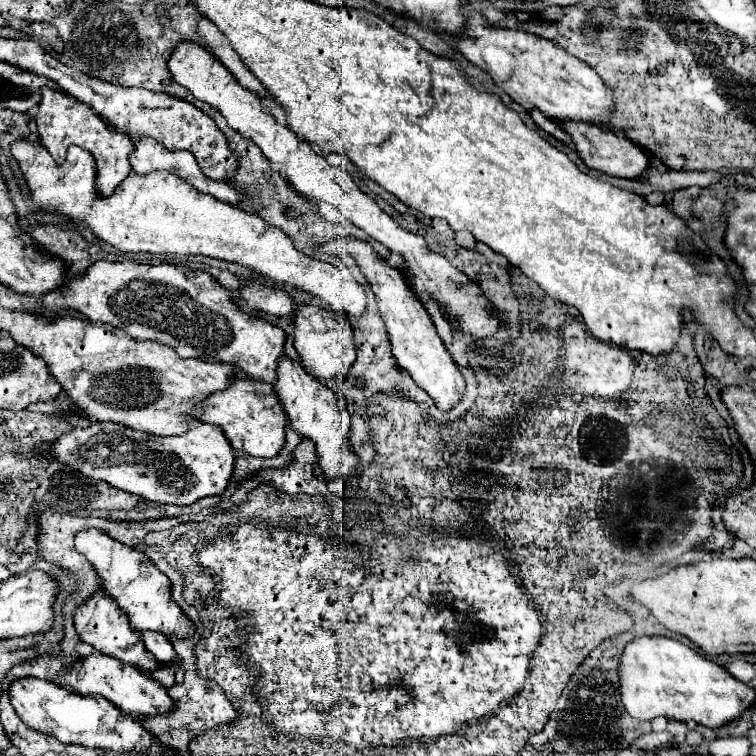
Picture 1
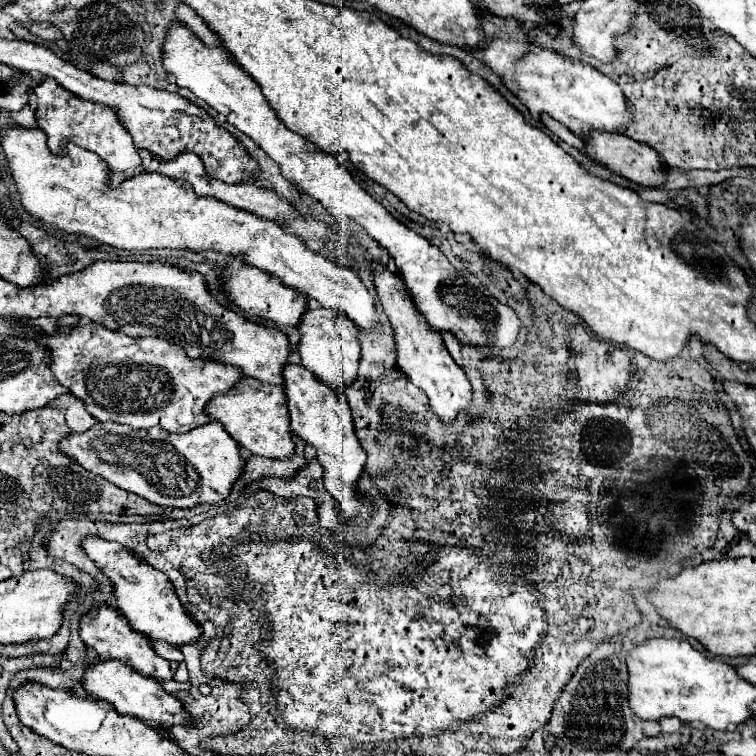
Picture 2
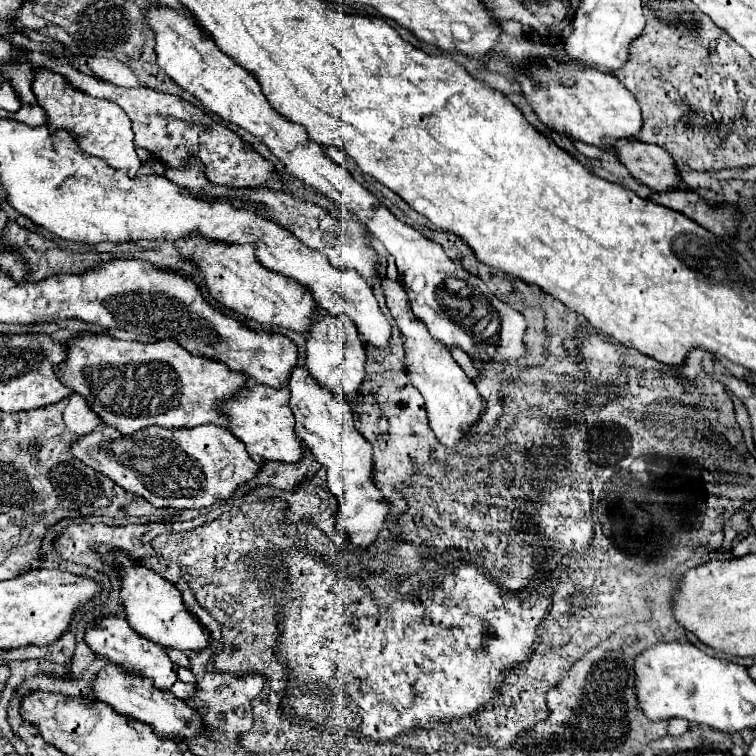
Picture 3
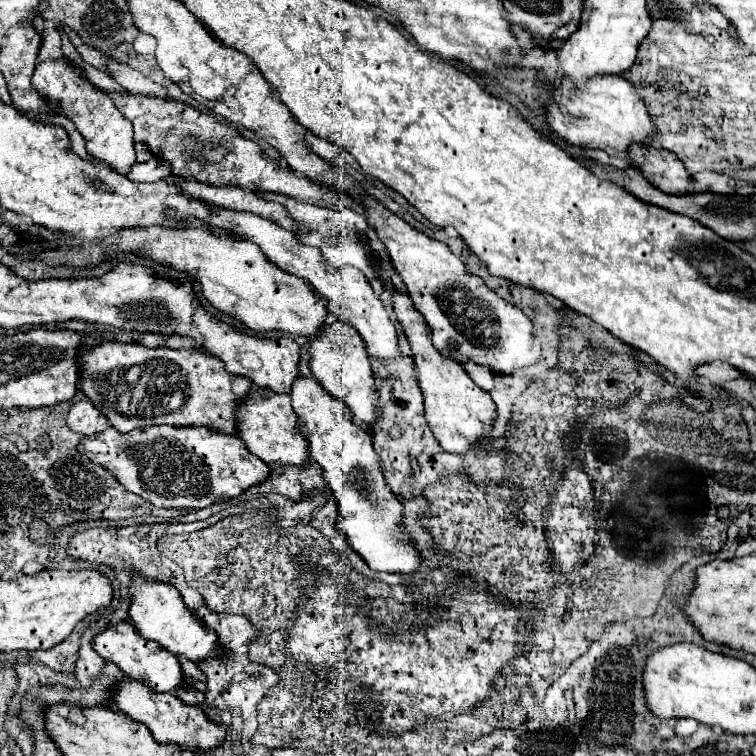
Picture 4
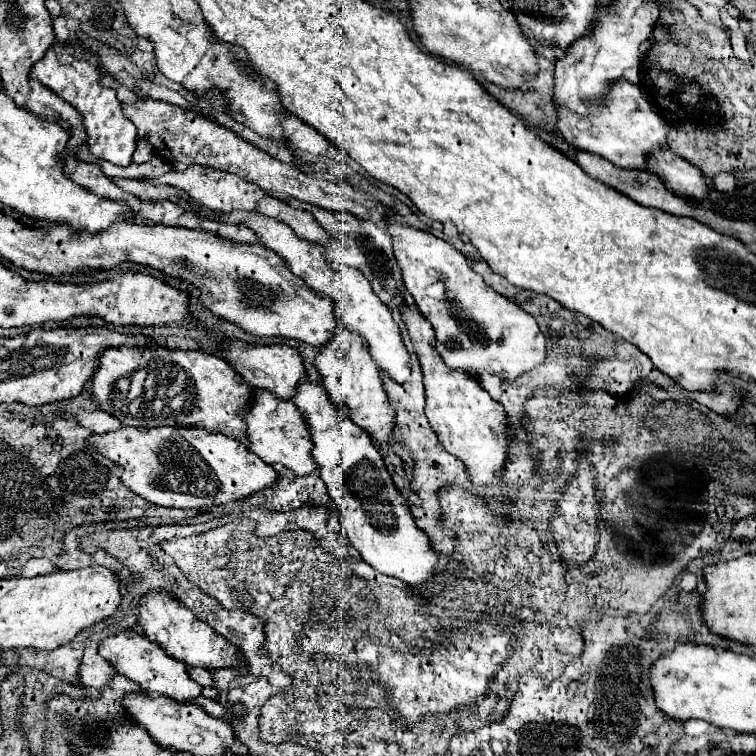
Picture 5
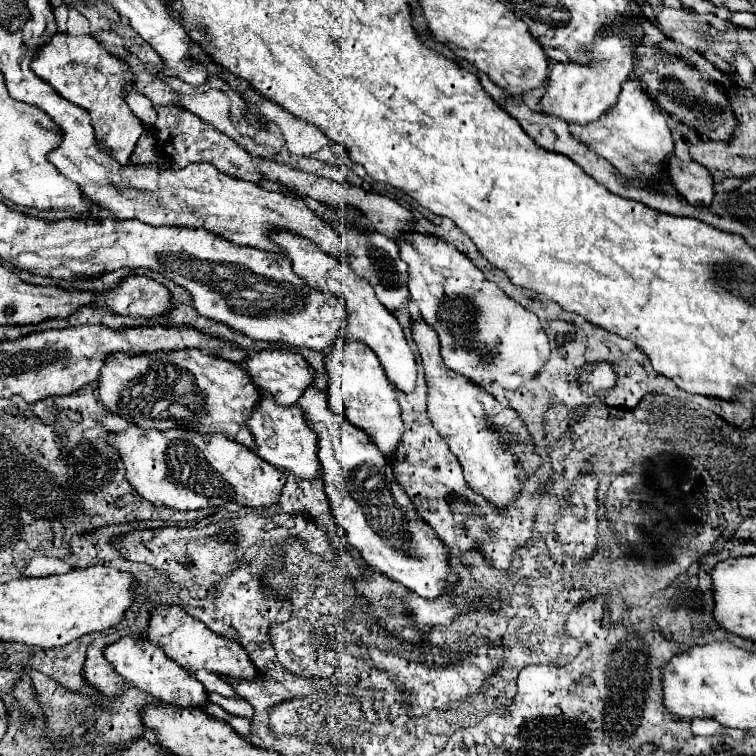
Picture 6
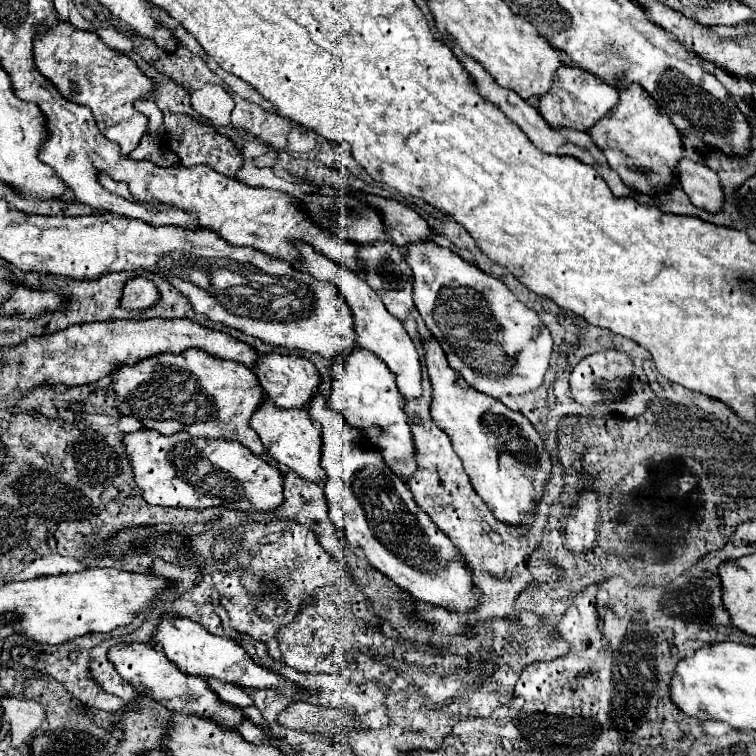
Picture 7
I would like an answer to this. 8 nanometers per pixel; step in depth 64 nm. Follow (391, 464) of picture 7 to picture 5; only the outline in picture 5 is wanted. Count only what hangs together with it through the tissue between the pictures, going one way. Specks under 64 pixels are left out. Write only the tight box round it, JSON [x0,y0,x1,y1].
[314,324,394,444]

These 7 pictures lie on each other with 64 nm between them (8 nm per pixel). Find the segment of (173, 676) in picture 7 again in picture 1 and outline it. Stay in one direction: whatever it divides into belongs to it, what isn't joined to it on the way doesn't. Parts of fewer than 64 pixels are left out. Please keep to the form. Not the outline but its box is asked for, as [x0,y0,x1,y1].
[74,590,158,670]

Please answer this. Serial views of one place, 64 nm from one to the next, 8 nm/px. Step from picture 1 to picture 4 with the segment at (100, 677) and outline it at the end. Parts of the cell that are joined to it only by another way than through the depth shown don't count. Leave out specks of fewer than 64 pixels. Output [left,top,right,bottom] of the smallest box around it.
[110,678,226,752]

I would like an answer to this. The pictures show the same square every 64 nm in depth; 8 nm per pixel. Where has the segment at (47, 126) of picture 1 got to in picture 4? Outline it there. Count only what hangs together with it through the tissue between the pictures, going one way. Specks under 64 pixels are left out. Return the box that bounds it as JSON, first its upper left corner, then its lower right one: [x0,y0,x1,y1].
[32,60,136,174]

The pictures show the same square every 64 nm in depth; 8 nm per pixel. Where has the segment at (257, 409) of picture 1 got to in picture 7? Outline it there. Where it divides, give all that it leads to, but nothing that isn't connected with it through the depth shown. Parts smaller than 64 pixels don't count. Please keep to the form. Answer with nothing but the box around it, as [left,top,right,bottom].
[250,398,326,482]

